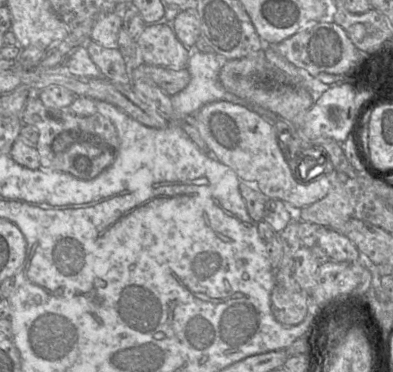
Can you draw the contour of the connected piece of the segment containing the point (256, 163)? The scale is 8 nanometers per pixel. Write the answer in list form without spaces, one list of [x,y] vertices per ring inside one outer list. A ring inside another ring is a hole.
[[[221,100],[202,106],[196,112],[196,119],[200,122],[200,131],[207,145],[208,153],[222,164],[230,167],[241,181],[257,182],[260,192],[266,198],[279,199],[287,205],[303,208],[321,200],[329,192],[330,181],[327,175],[323,175],[324,164],[322,174],[312,181],[304,182],[298,179],[279,147],[275,125],[271,124],[259,114],[244,106]]]

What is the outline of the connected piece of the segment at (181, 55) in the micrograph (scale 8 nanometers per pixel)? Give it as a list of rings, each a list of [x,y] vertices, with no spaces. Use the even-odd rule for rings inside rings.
[[[167,24],[146,25],[136,43],[145,64],[175,70],[187,68],[188,48]]]

